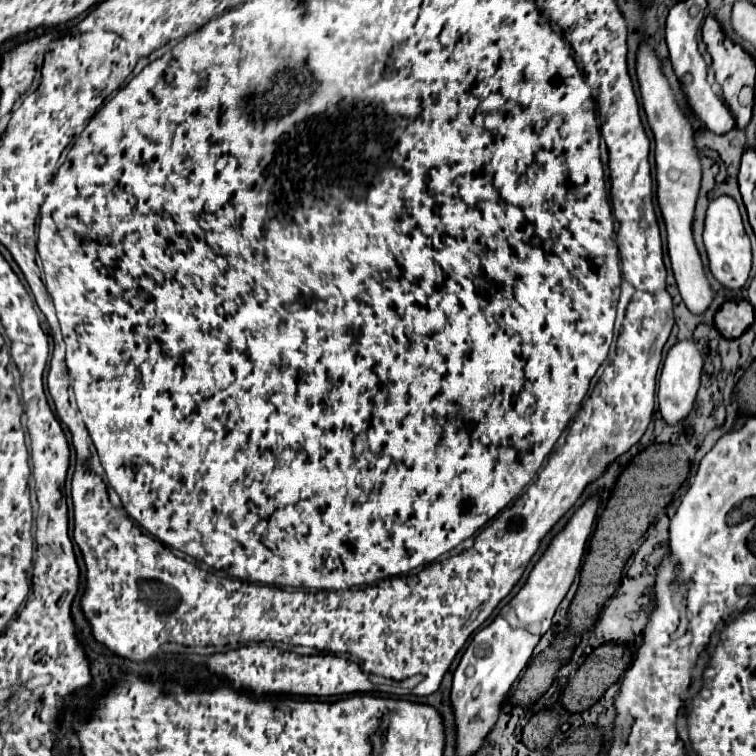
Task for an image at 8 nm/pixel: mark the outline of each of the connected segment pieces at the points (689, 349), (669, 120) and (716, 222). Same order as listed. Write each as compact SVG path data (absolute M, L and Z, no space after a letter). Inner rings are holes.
M679 340L671 350L667 352L667 358L661 368L661 376L657 382L657 400L659 400L659 410L661 416L667 424L681 422L693 408L695 396L699 390L699 380L701 380L701 368L703 368L703 358L699 354L699 348L693 340Z
M641 42L637 50L637 80L641 90L643 108L647 114L649 128L655 138L655 162L657 162L657 202L667 226L667 252L671 258L673 274L679 286L679 292L683 296L683 302L693 314L705 314L705 310L711 306L715 294L711 290L711 284L707 280L707 274L703 270L703 260L697 250L695 238L693 238L693 216L695 216L695 204L701 188L701 160L695 148L693 138L693 124L681 110L663 70L661 60L653 52L653 48L647 42Z
M719 196L709 204L707 218L705 218L705 232L703 232L709 266L713 276L731 290L739 290L751 272L751 242L743 228L743 220L739 214L739 206L731 196Z

